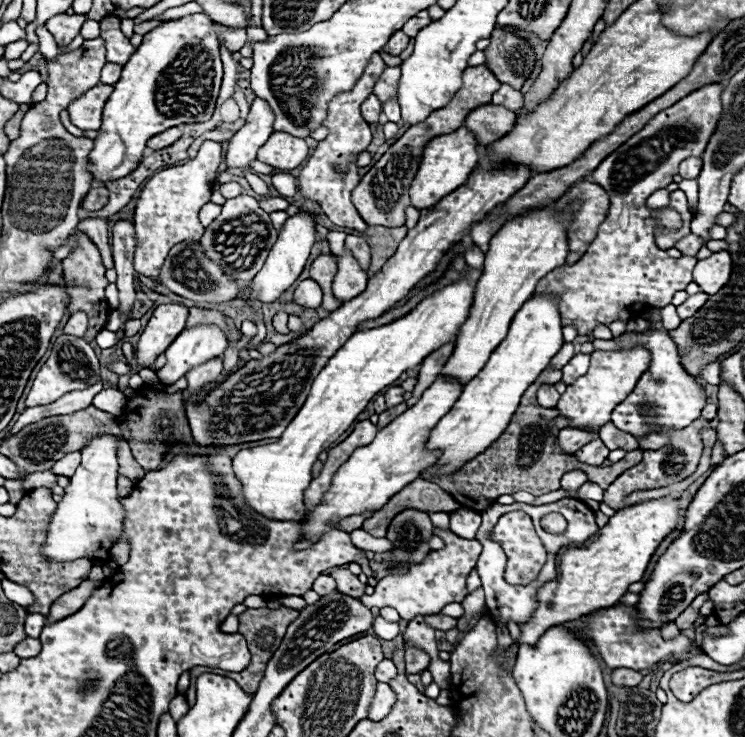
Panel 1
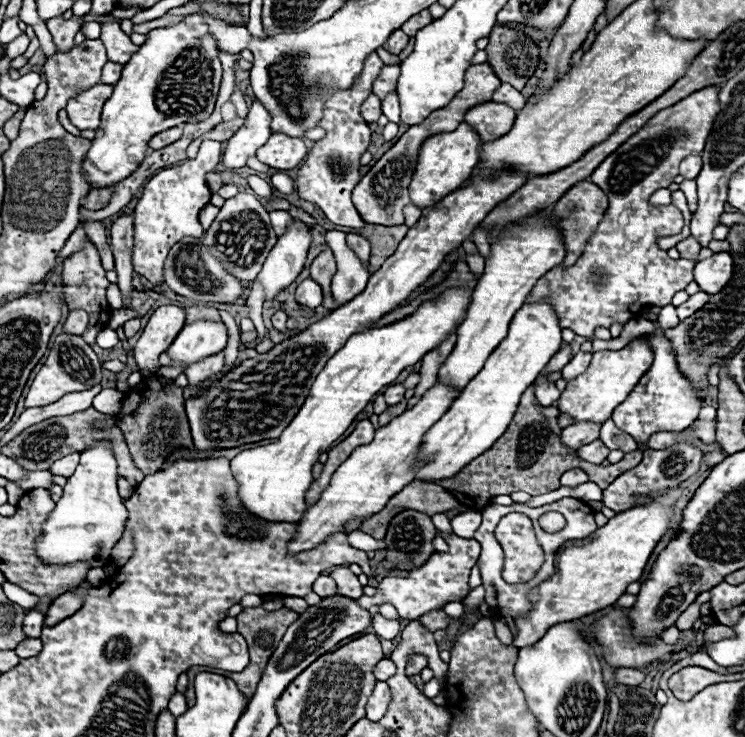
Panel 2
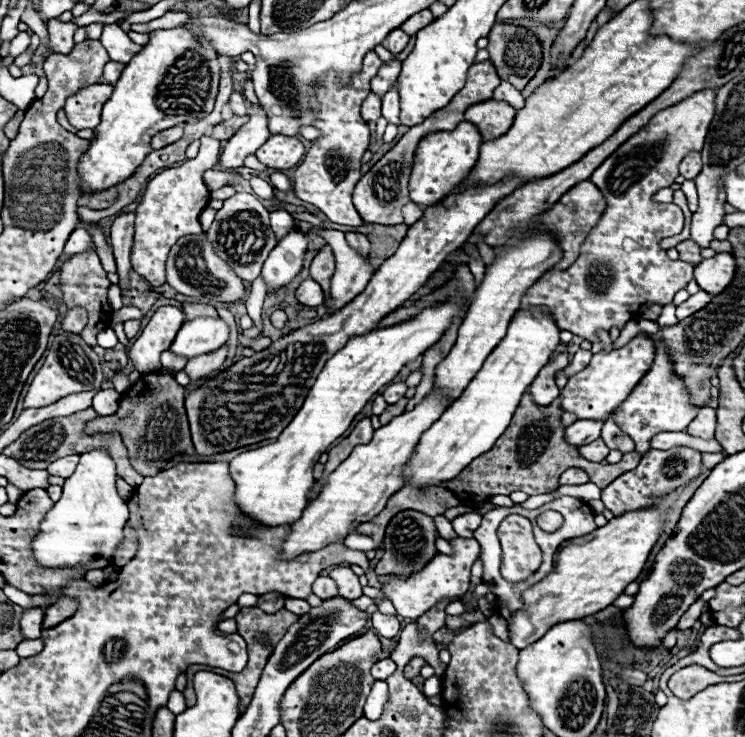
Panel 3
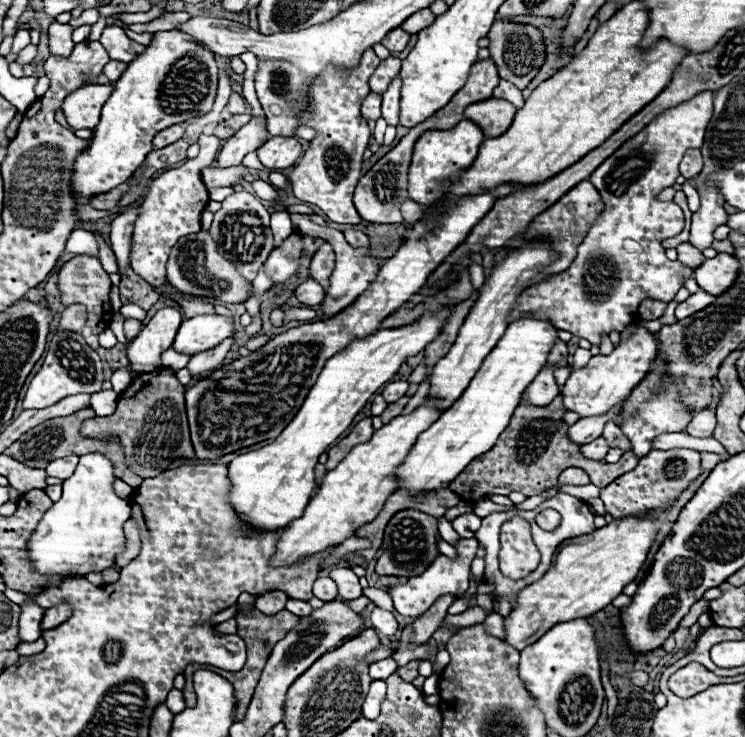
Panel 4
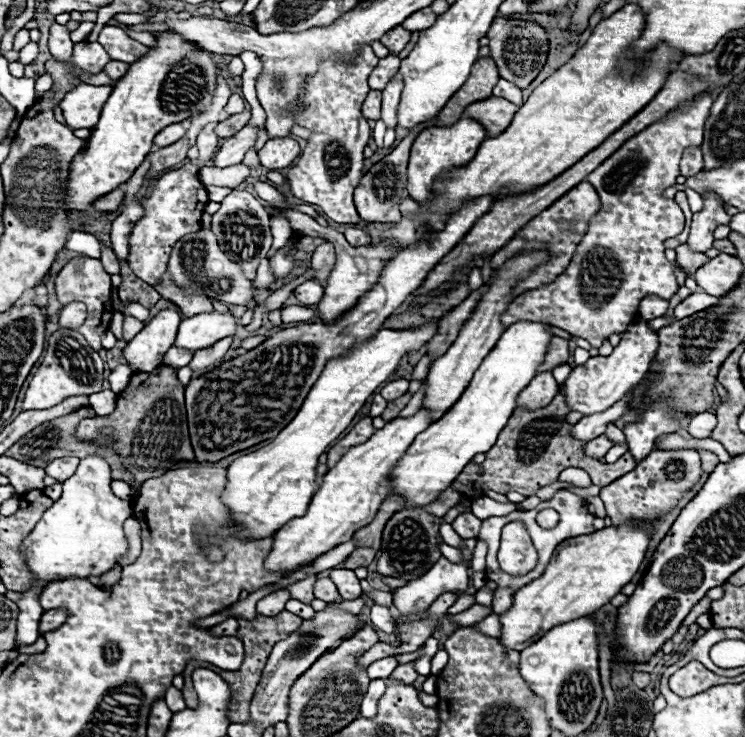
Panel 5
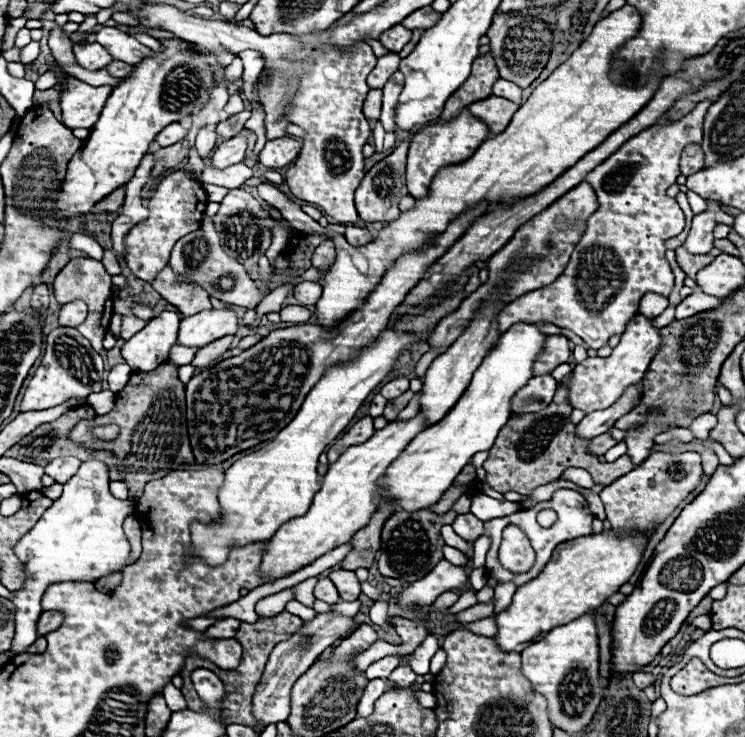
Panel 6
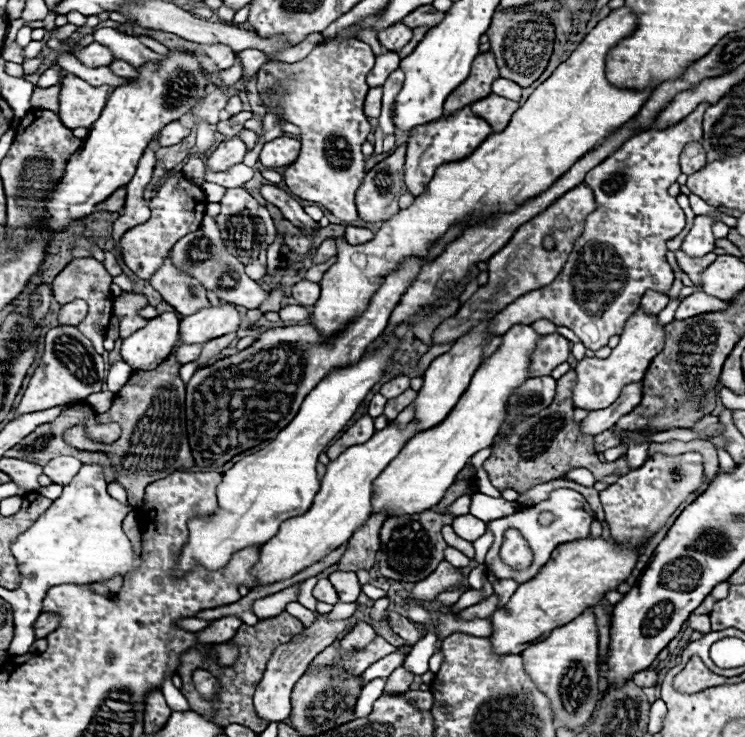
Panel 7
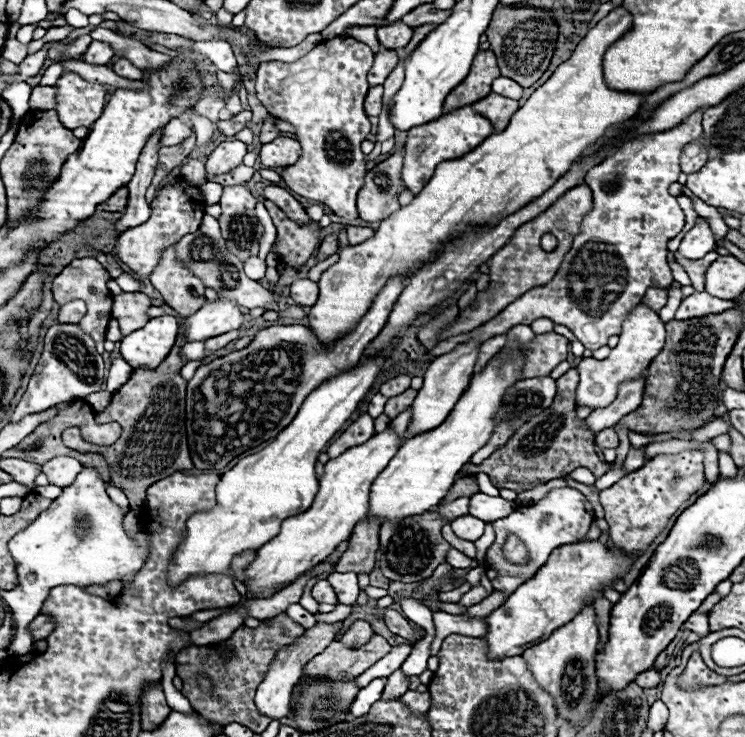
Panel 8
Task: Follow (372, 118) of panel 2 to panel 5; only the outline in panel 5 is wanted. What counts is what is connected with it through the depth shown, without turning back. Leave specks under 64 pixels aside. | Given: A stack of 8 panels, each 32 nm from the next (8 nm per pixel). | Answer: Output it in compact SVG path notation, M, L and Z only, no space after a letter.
M370 90L370 94L366 96L366 100L362 104L362 114L368 120L378 120L380 118L380 92Z

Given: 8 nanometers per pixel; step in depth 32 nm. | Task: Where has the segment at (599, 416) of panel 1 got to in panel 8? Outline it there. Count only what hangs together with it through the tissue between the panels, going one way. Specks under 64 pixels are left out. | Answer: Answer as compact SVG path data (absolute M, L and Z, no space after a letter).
M644 304L634 308L624 320L620 342L616 348L612 348L610 356L604 360L582 358L582 362L576 366L580 374L580 382L576 388L576 406L590 406L592 410L596 410L596 408L606 408L608 404L612 404L612 400L618 396L618 386L622 382L642 378L648 364L660 354L664 346L664 336L666 336L664 324L656 312L652 312Z

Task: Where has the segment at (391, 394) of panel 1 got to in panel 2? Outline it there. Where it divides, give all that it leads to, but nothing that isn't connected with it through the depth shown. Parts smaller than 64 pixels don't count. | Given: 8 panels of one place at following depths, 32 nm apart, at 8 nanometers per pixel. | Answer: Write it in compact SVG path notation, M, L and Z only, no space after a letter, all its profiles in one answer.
M394 384L394 386L388 386L388 390L384 392L384 398L386 398L386 404L388 406L394 406L398 404L402 398L404 398L404 386L402 384Z

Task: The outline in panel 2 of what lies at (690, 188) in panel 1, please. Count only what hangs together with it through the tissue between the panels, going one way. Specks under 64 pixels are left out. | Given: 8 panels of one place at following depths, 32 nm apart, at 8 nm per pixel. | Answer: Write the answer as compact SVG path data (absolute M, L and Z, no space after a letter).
M684 180L680 184L680 190L686 194L688 204L690 204L690 210L694 212L696 210L696 202L698 202L698 198L696 198L696 180Z

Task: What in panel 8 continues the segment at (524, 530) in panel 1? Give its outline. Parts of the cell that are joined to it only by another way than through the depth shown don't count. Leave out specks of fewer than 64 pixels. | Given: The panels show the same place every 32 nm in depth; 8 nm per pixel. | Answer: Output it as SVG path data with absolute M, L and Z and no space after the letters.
M510 534L510 536L506 538L506 544L504 544L502 554L504 554L506 560L512 562L512 564L528 564L528 560L530 560L530 554L528 554L524 542L522 542L516 534Z

